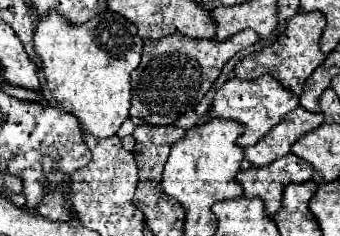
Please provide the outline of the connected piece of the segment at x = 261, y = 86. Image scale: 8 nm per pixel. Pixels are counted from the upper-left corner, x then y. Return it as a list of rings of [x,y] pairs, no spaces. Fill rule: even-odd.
[[[260,76],[256,80],[238,80],[232,78],[228,80],[216,94],[210,112],[198,120],[198,126],[208,122],[210,118],[226,118],[226,120],[236,120],[238,124],[244,126],[244,134],[238,138],[238,146],[246,148],[256,144],[266,132],[272,130],[288,112],[298,108],[298,96],[294,96],[290,90],[280,86],[280,82],[272,76]]]

